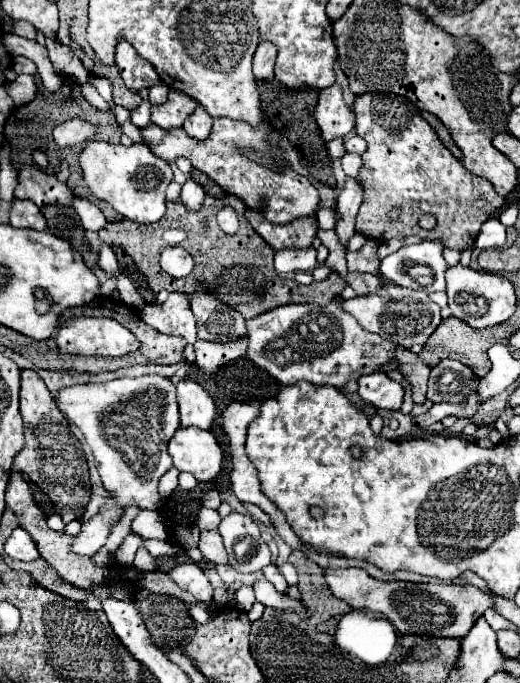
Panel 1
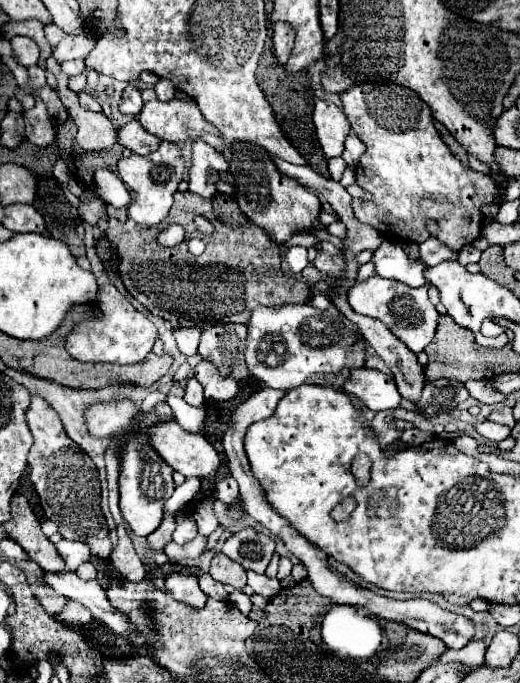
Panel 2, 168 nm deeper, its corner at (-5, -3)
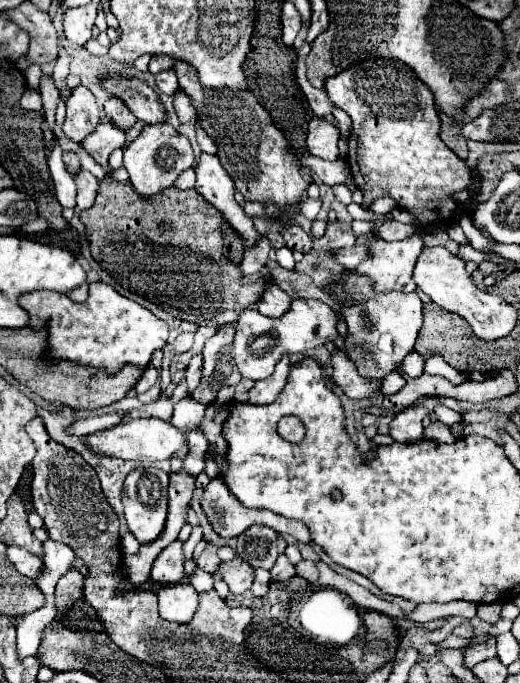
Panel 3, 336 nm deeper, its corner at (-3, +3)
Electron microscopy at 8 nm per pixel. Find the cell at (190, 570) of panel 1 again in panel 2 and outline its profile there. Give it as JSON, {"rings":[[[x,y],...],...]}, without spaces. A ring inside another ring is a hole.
{"rings":[[[173,572],[167,576],[165,580],[167,590],[171,592],[171,596],[179,602],[185,602],[193,608],[203,608],[207,602],[207,594],[199,588],[199,578],[191,576],[191,574],[181,574],[181,572]]]}

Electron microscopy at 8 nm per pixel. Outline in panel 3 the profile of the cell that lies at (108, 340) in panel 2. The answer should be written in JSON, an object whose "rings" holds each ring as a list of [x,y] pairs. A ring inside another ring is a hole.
{"rings":[[[103,282],[89,284],[89,298],[83,304],[77,304],[69,300],[61,292],[49,292],[49,290],[33,290],[29,294],[19,296],[19,306],[29,314],[29,328],[33,330],[43,330],[47,328],[47,342],[49,348],[45,350],[45,358],[51,362],[75,362],[81,366],[91,366],[91,368],[103,368],[107,374],[119,372],[125,364],[133,364],[141,370],[145,370],[151,362],[151,354],[167,344],[167,332],[169,326],[165,320],[149,312],[147,308],[139,306],[137,302],[121,296],[115,288]]]}

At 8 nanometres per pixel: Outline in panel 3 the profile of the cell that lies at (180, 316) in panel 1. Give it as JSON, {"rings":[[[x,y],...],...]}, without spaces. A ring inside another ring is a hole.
{"rings":[[[191,332],[179,334],[179,338],[175,340],[175,344],[169,344],[167,348],[163,348],[163,352],[165,352],[165,364],[171,360],[171,356],[187,352],[191,346],[193,346],[193,334]]]}

